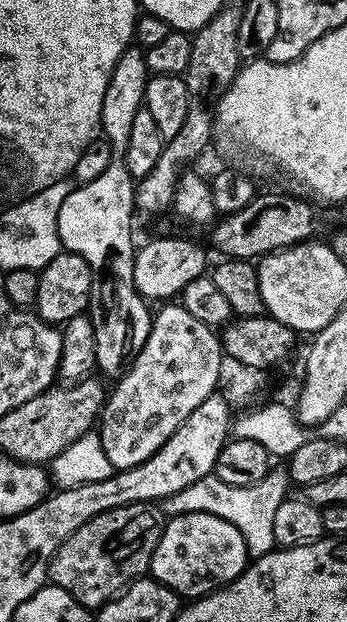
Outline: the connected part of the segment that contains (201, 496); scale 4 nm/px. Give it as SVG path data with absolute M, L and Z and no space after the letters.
M272 470L263 480L251 486L229 485L212 472L196 483L189 484L189 487L183 488L173 497L162 499L161 509L166 517L185 515L189 512L205 512L229 520L242 533L248 557L254 560L276 547L273 536L274 514L277 513L278 505L288 497L287 486L289 487L289 476L283 470Z

